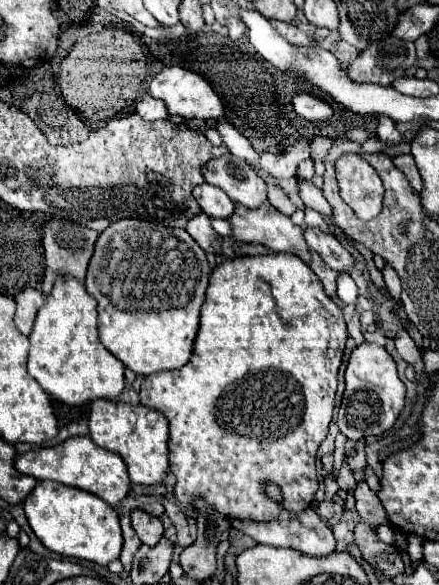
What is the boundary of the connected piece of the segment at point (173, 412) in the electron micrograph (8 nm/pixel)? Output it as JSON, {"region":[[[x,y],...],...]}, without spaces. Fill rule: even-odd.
{"region":[[[269,253],[269,255],[257,255],[257,257],[233,257],[233,259],[227,259],[221,265],[217,265],[213,269],[209,289],[207,289],[207,299],[201,309],[201,327],[199,327],[197,339],[195,339],[193,357],[181,369],[147,375],[141,385],[141,391],[139,391],[141,405],[161,411],[169,421],[169,441],[167,441],[169,443],[169,471],[177,477],[175,497],[189,509],[191,509],[191,499],[205,497],[217,511],[221,511],[223,515],[229,515],[231,519],[253,519],[253,521],[263,521],[263,523],[277,519],[277,513],[281,511],[281,507],[285,507],[287,511],[293,511],[293,513],[307,509],[319,487],[315,455],[317,455],[321,441],[327,435],[327,427],[333,417],[337,371],[339,371],[339,365],[343,359],[345,343],[347,343],[347,325],[345,325],[339,305],[325,295],[317,275],[309,269],[307,263],[297,259],[297,255]],[[263,481],[273,481],[281,487],[283,505],[277,505],[275,501],[265,497]]]}

